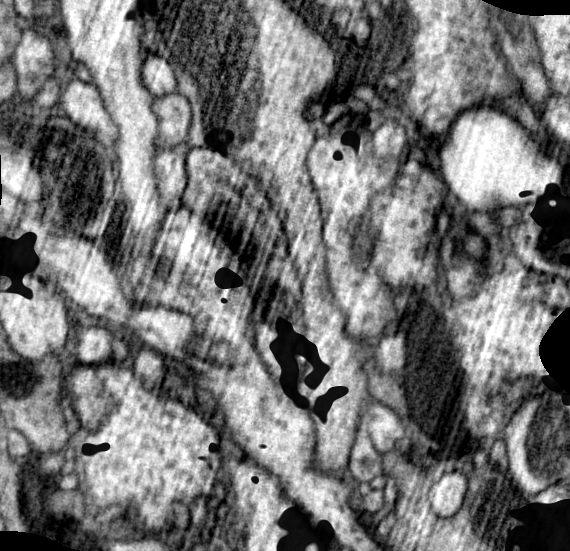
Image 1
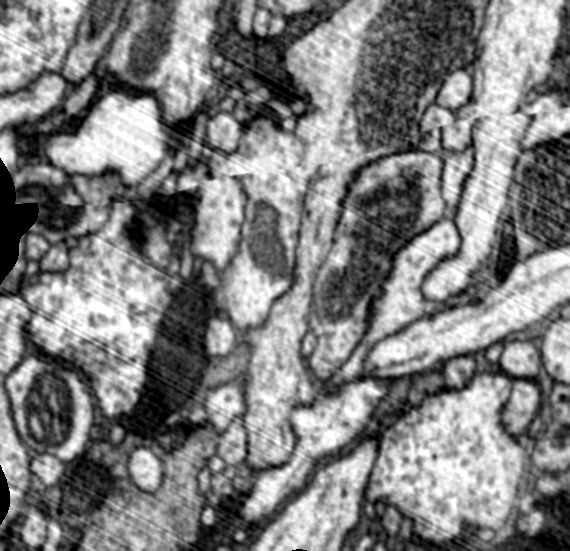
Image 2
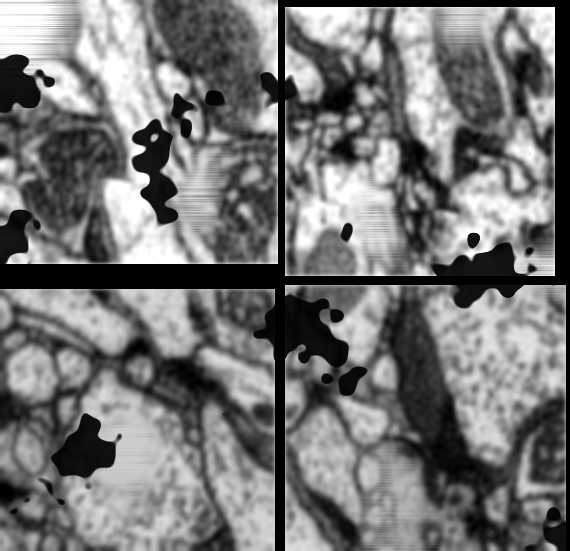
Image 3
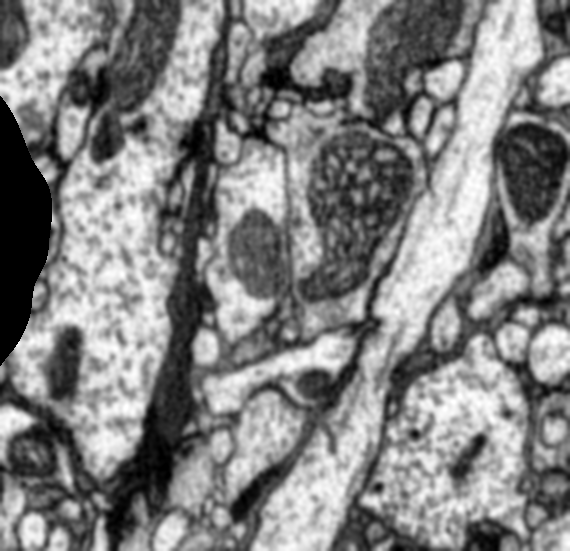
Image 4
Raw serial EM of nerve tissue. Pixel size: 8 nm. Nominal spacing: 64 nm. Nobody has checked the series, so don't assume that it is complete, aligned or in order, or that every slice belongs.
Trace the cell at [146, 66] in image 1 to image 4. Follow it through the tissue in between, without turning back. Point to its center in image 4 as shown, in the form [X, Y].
[443, 83]

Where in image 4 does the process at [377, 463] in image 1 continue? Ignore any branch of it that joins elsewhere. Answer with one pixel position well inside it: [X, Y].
[221, 444]

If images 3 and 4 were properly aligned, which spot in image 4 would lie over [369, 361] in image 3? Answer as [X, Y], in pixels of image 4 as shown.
[221, 331]

